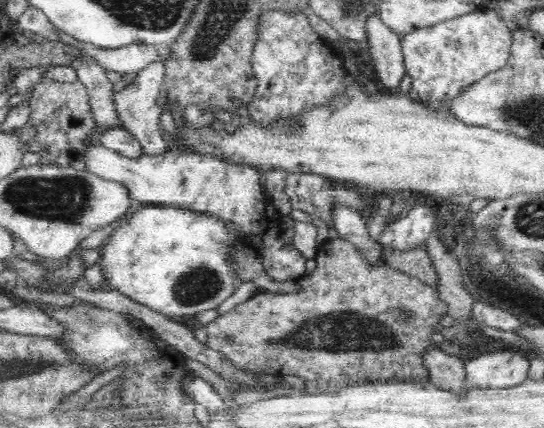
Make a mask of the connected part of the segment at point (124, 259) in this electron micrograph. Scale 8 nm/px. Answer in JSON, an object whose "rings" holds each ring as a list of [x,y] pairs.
{"rings":[[[143,206],[138,208],[133,217],[127,219],[107,240],[104,246],[103,256],[101,258],[102,272],[104,274],[103,284],[111,290],[117,290],[125,297],[133,299],[135,303],[143,306],[148,306],[157,313],[163,314],[167,318],[175,316],[189,316],[197,315],[198,313],[211,310],[211,308],[218,308],[227,298],[233,296],[233,292],[237,290],[237,281],[235,271],[232,269],[230,259],[232,258],[232,249],[241,242],[236,242],[236,226],[230,224],[230,221],[223,221],[221,218],[211,217],[208,214],[199,213],[198,210],[183,209],[179,207],[167,206]]]}

